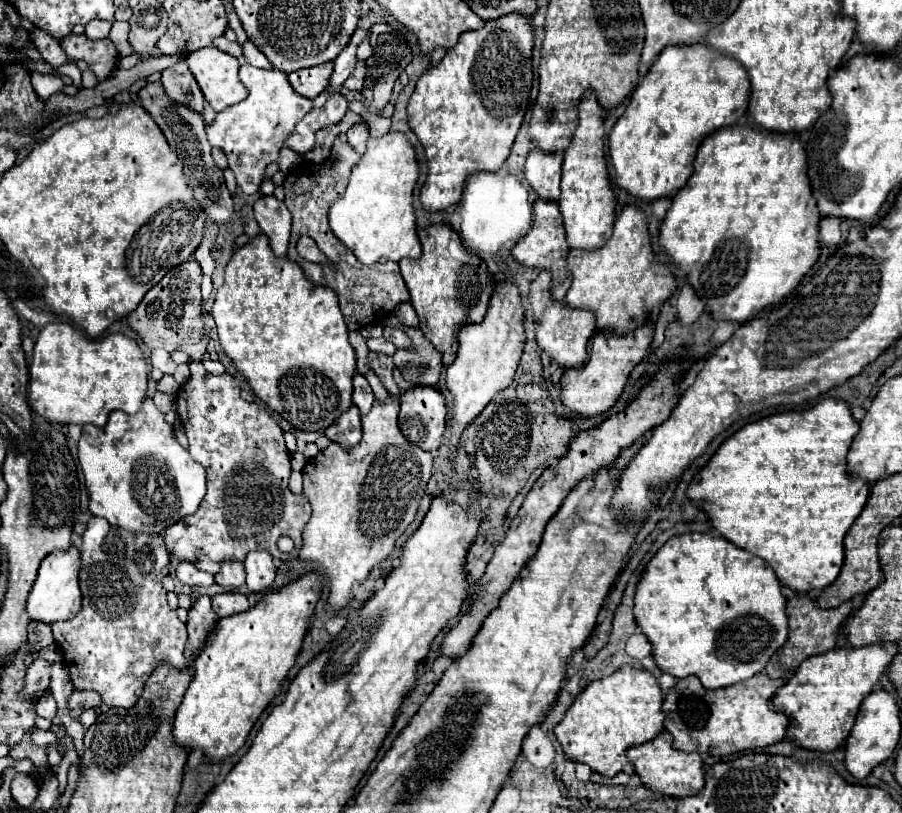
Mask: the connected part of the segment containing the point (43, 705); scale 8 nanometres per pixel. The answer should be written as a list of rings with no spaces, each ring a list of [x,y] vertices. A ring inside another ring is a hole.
[[[45,692],[45,694],[43,694],[39,700],[37,700],[37,704],[35,704],[35,710],[37,710],[37,716],[41,716],[41,718],[47,718],[47,720],[53,720],[53,718],[55,718],[55,712],[57,712],[53,696],[51,696],[49,692]]]

